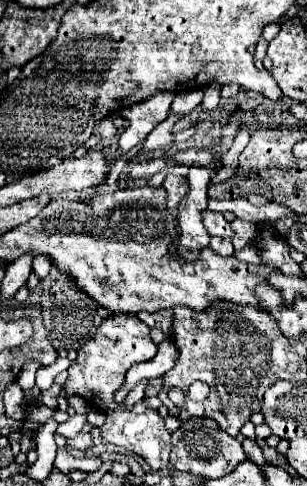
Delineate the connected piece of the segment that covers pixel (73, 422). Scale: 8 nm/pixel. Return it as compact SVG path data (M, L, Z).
M75 414L75 416L69 418L65 424L59 424L57 432L63 434L65 438L75 438L85 424L87 424L87 414Z

